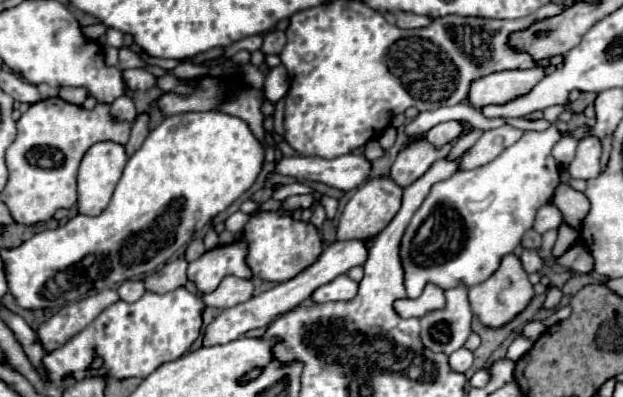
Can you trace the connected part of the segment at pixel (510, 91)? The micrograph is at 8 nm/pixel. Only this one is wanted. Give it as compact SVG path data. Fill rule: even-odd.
M541 67L525 71L499 71L487 75L485 79L477 79L477 83L473 83L469 93L469 103L473 107L505 105L517 97L527 95L543 77L545 69Z

